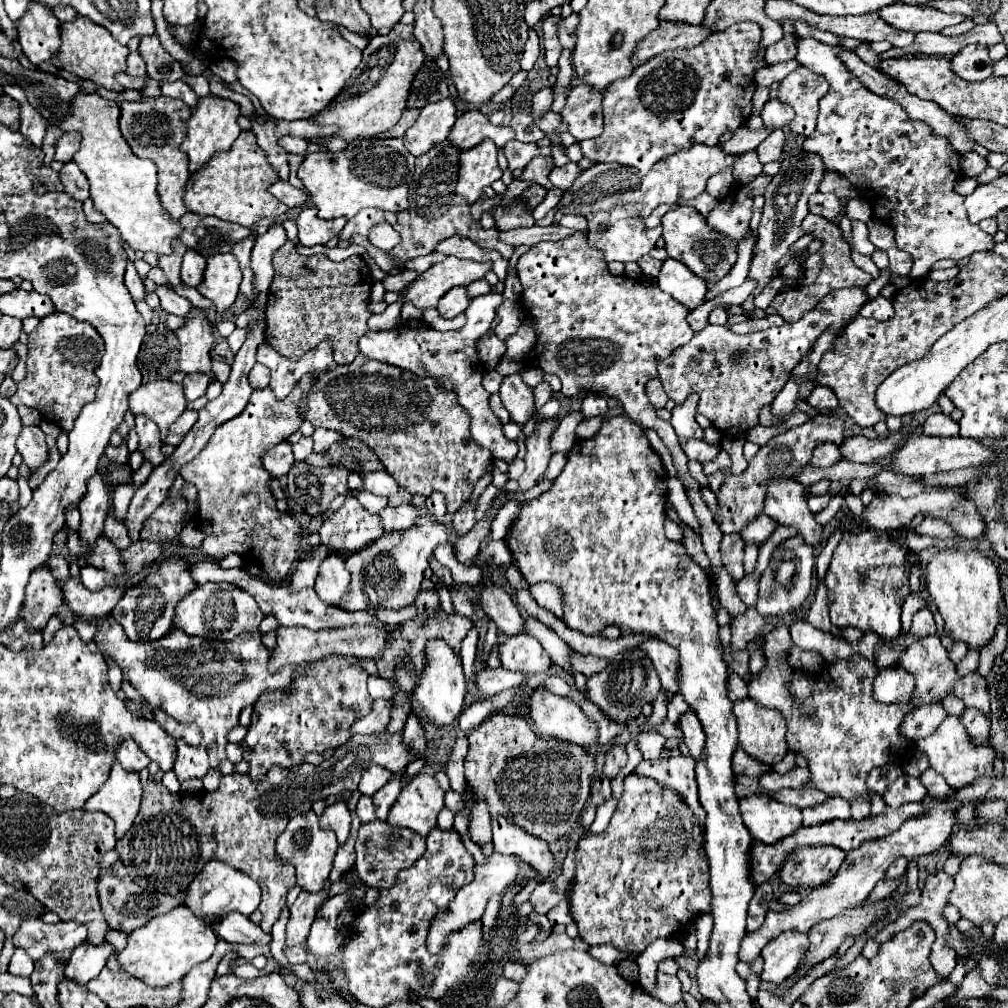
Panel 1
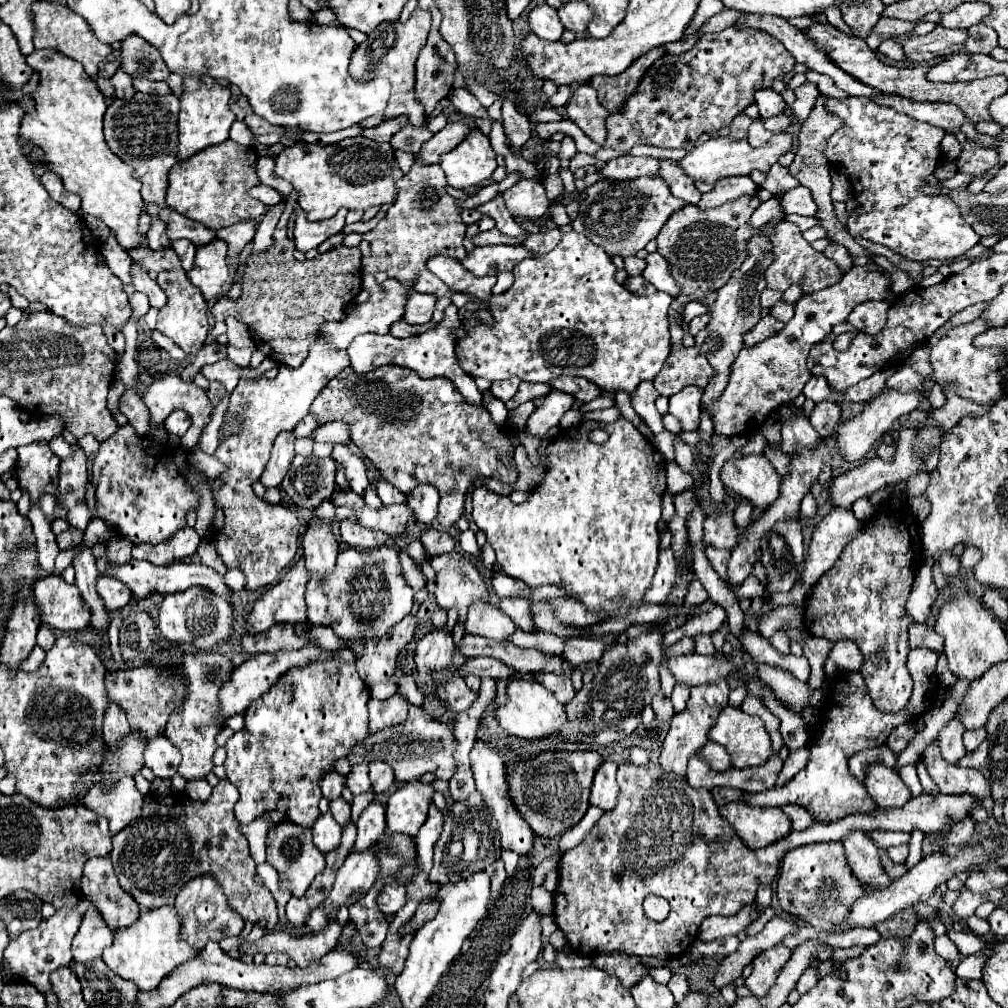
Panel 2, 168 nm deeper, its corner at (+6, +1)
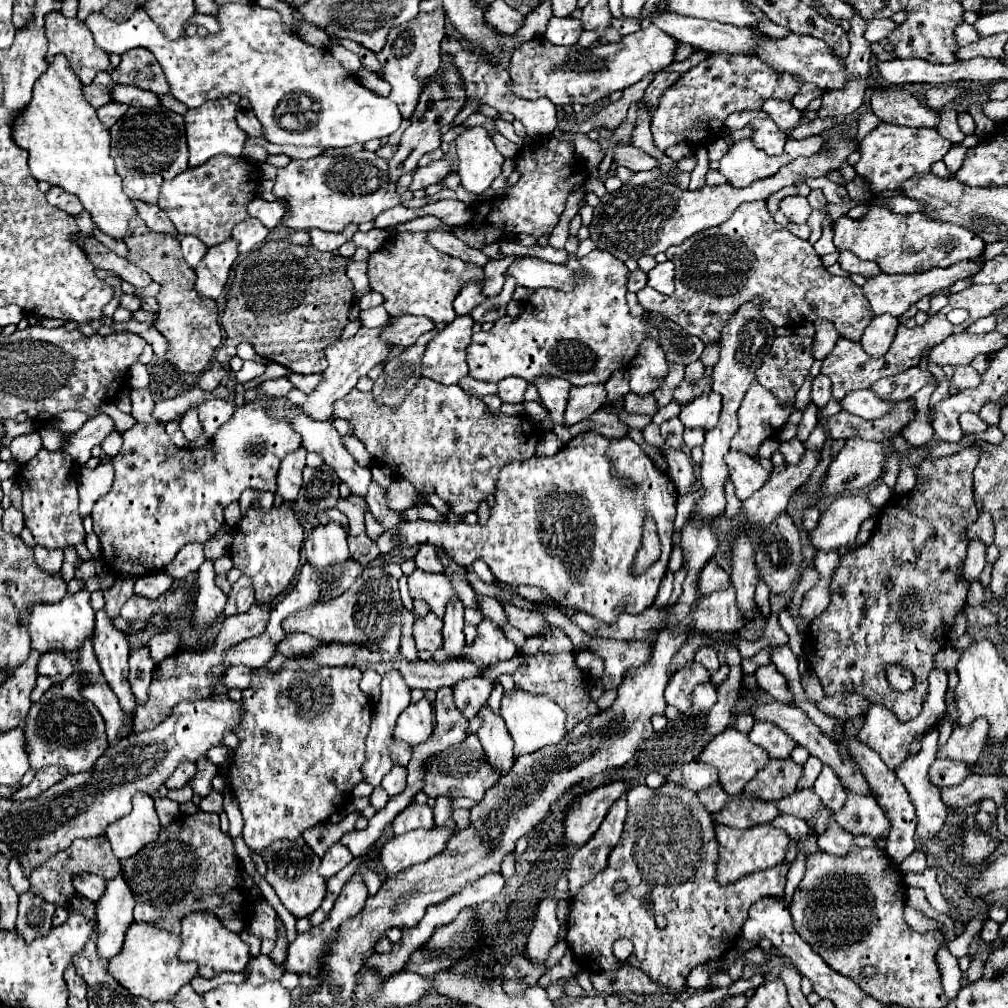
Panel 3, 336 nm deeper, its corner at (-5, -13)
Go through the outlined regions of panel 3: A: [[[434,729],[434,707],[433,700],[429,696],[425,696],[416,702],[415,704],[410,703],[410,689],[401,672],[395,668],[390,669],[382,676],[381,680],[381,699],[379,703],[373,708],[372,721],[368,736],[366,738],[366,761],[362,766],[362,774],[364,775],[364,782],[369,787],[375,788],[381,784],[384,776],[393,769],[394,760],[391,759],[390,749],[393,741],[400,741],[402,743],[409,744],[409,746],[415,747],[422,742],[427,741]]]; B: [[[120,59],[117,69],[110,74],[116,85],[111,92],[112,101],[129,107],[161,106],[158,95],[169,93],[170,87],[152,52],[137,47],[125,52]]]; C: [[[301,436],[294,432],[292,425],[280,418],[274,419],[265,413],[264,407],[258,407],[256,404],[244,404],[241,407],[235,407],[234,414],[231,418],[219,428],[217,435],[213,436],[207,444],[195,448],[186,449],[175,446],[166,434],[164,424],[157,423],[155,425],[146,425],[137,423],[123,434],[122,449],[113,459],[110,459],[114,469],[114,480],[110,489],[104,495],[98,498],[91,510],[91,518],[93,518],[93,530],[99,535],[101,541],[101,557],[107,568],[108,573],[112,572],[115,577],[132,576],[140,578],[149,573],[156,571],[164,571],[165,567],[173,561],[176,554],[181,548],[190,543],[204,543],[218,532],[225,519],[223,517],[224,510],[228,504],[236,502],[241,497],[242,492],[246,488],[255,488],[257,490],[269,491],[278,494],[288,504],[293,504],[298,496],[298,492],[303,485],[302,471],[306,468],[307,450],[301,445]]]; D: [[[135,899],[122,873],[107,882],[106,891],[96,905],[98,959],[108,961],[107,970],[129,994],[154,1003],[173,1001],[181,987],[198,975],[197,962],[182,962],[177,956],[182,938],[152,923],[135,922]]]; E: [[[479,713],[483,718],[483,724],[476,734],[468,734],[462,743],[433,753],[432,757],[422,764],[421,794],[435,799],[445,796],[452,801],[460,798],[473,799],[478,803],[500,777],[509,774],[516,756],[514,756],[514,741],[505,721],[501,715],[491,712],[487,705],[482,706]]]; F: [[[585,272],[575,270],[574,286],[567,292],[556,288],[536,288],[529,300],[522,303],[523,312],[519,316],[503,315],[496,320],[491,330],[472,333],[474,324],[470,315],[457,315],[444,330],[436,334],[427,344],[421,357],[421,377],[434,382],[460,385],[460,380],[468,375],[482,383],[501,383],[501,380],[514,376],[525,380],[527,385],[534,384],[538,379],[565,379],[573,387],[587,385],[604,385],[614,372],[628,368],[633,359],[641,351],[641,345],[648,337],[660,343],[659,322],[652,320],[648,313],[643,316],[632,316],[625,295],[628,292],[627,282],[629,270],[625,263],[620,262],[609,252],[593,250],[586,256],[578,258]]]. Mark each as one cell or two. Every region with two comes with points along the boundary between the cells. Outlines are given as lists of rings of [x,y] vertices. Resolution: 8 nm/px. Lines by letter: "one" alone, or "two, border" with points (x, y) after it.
A: two, border (409, 702), (396, 719), (392, 732), (394, 740)
B: two, border (116, 85), (129, 84), (158, 94)
C: two, border (301, 445), (297, 446), (280, 462), (275, 476), (275, 492)
D: two, border (135, 922), (125, 932), (120, 950), (107, 960)
E: two, border (475, 735), (478, 737), (480, 746), (484, 751), (486, 762), (500, 776)
F: two, border (472, 333), (465, 349), (465, 360), (470, 374)

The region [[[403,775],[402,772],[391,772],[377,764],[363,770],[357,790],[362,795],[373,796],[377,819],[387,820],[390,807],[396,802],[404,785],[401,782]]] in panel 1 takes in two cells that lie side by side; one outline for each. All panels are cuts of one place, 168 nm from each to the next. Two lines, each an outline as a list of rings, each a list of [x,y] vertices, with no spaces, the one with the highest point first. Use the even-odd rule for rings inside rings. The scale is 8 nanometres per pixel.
[[[372,764],[367,770],[363,770],[363,775],[357,790],[362,792],[362,795],[374,796],[376,791],[384,787],[384,784],[388,783],[391,779],[392,772],[388,771],[382,766]]]
[[[392,772],[388,783],[384,784],[384,787],[374,794],[373,802],[377,819],[387,820],[390,807],[396,802],[396,798],[399,797],[399,793],[404,785],[401,782],[403,775],[402,772]]]

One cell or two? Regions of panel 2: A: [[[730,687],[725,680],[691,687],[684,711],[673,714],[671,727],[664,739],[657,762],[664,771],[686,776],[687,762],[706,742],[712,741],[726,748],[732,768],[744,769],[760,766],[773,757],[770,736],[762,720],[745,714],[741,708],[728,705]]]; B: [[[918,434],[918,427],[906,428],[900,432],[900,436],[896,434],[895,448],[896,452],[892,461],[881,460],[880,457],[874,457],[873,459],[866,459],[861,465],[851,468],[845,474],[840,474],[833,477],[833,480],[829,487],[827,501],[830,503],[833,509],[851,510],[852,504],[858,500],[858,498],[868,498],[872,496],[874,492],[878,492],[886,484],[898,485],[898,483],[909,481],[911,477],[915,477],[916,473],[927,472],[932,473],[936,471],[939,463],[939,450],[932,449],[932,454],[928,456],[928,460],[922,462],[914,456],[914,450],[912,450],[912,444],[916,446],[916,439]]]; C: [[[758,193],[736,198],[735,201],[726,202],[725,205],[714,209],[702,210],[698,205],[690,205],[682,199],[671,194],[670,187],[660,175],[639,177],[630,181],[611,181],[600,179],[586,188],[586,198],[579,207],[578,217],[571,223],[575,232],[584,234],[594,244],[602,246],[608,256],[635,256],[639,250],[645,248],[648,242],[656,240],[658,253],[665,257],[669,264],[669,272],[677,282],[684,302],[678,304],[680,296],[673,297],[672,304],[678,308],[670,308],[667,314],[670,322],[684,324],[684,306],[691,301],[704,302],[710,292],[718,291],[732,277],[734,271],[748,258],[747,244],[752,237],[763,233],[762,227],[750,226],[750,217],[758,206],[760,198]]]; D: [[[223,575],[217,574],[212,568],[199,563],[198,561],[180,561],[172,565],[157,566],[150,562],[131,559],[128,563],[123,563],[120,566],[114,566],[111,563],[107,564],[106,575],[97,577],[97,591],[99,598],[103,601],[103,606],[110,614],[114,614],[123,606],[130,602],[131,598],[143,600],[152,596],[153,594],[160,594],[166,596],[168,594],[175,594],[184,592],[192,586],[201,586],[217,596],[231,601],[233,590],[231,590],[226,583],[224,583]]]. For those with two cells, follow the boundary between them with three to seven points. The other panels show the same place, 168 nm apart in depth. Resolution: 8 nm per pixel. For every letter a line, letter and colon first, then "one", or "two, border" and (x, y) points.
A: two, border (727, 705), (718, 713), (709, 728), (706, 734), (708, 741)
B: one
C: two, border (687, 204), (678, 209), (661, 226), (655, 239)
D: two, border (105, 575), (115, 577), (124, 583), (129, 588), (132, 597)

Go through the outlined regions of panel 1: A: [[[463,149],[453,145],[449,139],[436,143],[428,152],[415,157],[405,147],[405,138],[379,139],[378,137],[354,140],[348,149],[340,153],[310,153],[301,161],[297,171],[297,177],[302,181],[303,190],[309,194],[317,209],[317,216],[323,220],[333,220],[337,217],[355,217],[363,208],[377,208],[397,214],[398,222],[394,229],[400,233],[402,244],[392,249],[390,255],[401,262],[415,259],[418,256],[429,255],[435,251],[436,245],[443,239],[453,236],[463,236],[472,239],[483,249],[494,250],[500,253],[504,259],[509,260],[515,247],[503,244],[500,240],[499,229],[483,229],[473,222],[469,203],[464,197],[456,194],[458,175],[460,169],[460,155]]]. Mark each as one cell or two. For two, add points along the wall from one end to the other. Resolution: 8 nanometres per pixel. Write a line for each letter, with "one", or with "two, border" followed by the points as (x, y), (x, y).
A: two, border (415, 157), (414, 171), (408, 183), (408, 206), (397, 214)

